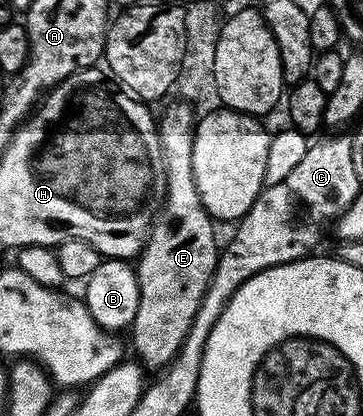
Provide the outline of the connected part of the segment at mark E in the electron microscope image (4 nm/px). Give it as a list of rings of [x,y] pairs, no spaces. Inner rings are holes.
[[[175,99],[172,105],[163,109],[163,114],[157,117],[157,136],[161,154],[161,177],[167,181],[167,194],[158,206],[157,212],[147,230],[147,240],[143,242],[133,268],[139,284],[139,306],[137,315],[132,323],[129,336],[135,344],[134,356],[148,370],[162,370],[177,355],[181,343],[185,343],[185,335],[189,335],[189,327],[193,327],[193,319],[197,315],[197,307],[201,307],[201,299],[207,290],[207,284],[219,261],[221,252],[220,242],[215,242],[216,222],[207,213],[201,203],[201,195],[193,179],[193,139],[197,113],[186,100]]]

